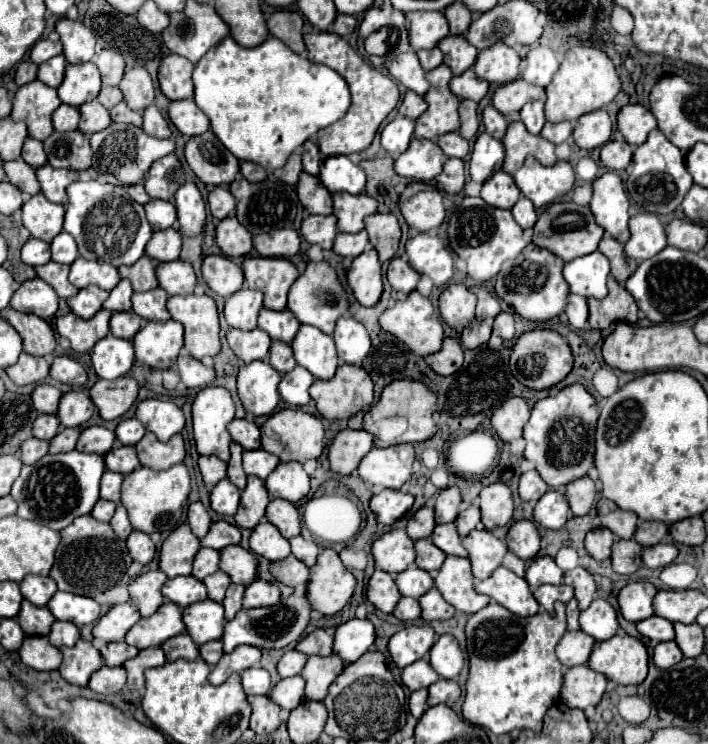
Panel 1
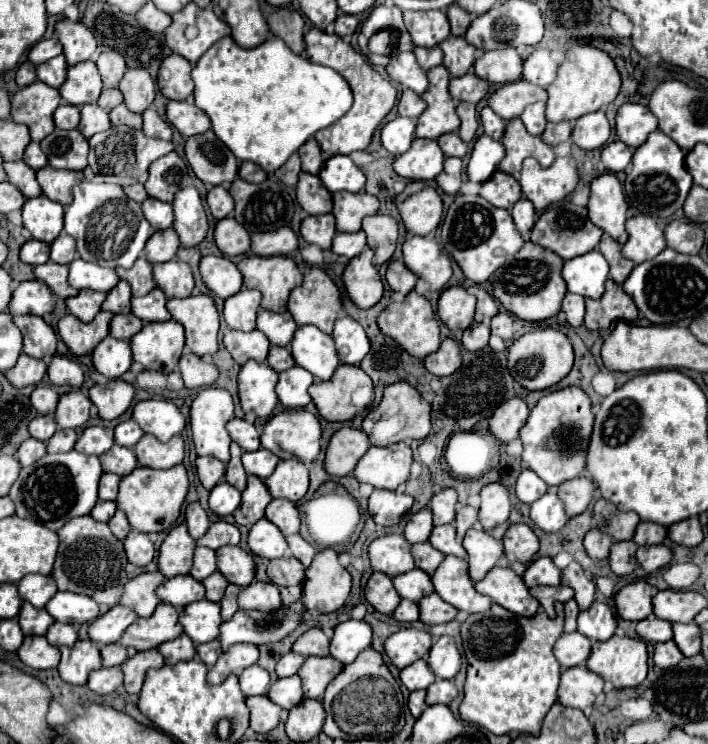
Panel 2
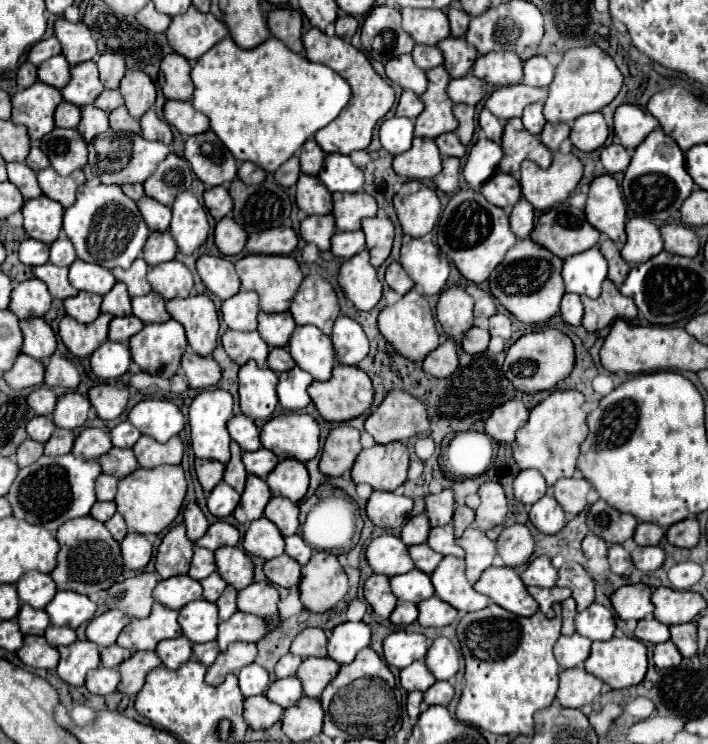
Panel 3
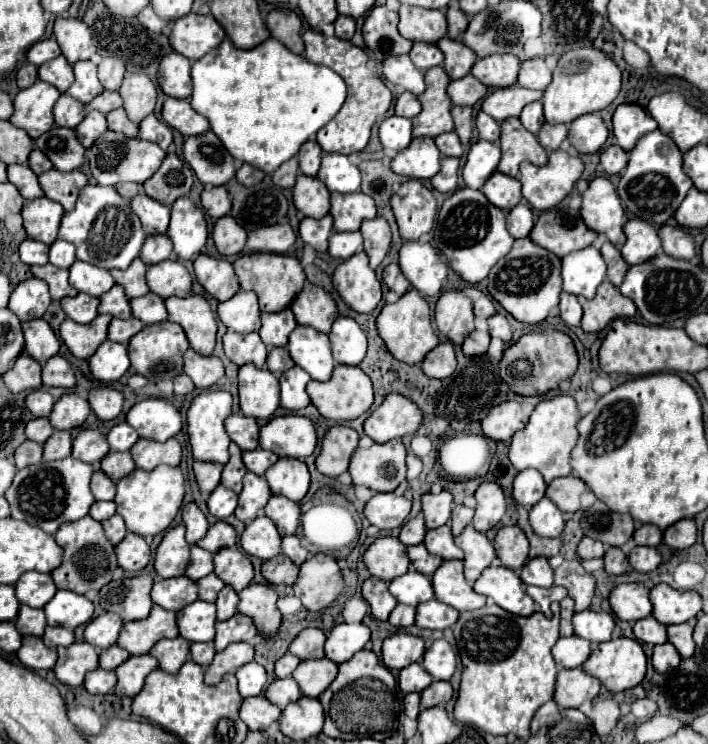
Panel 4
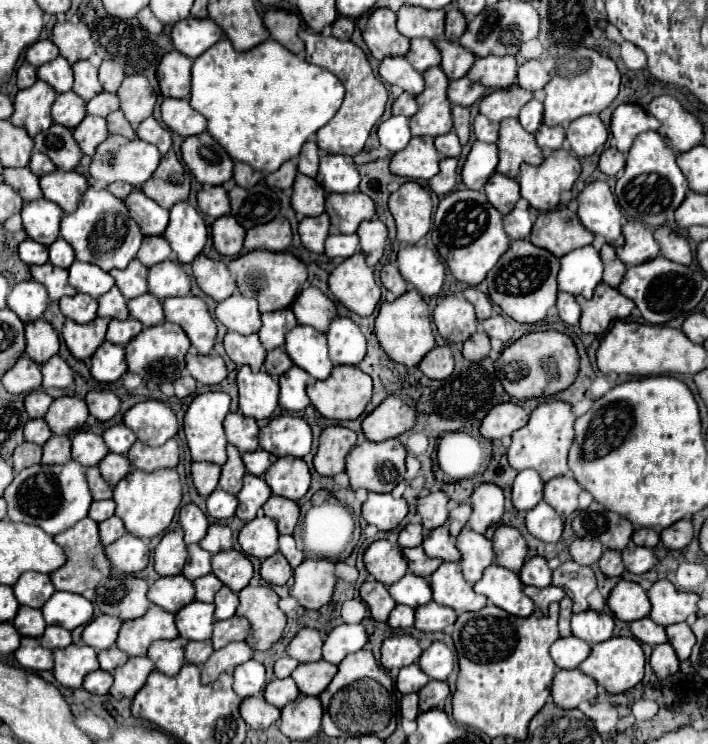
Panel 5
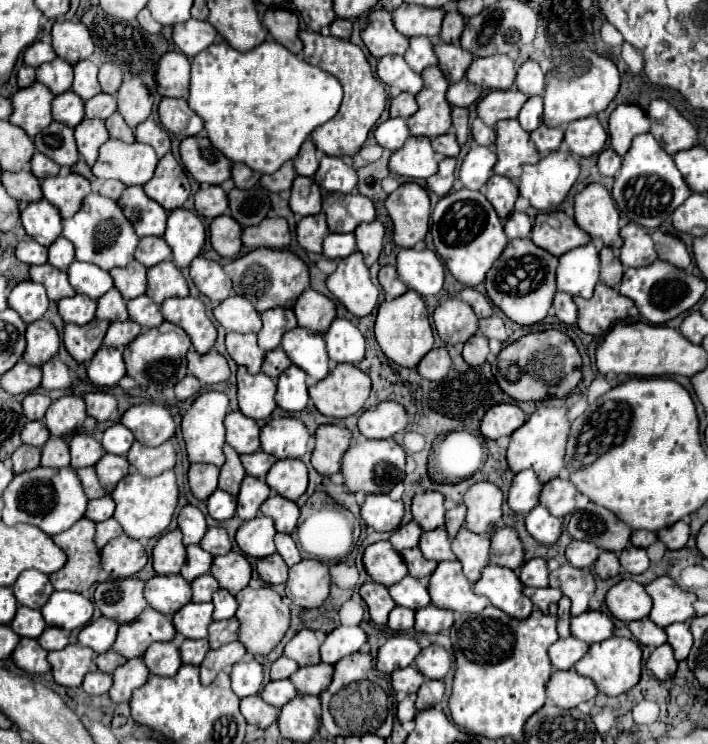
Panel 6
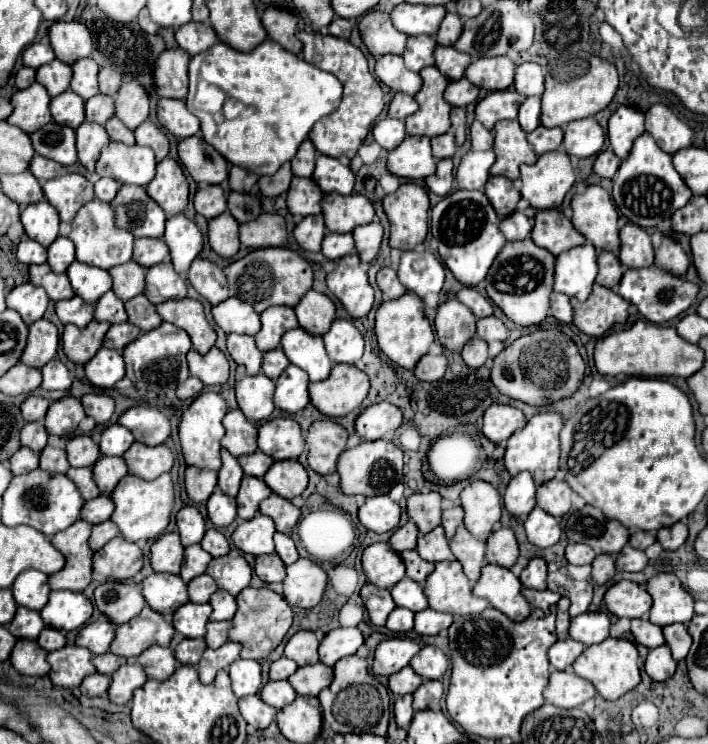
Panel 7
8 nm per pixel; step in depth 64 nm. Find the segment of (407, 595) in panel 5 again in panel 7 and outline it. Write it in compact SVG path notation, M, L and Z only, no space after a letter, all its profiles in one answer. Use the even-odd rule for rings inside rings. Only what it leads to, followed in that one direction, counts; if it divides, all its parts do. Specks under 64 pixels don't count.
M402 578L398 584L394 584L390 588L392 598L396 602L396 606L408 608L412 612L420 612L424 608L428 608L428 600L424 596L424 590L420 584L412 582L410 578Z

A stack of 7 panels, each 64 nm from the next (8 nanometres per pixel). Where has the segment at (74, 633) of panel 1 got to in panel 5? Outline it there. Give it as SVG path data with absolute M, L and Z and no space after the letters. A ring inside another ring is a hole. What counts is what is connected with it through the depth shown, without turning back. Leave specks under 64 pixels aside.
M46 626L40 644L48 650L56 650L56 648L66 648L68 644L72 644L72 636L68 630L64 630L62 626Z

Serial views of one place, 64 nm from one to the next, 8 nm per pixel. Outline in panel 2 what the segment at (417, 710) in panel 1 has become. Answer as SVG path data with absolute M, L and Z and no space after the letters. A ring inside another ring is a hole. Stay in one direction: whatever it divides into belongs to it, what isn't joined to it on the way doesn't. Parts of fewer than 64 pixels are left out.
M416 690L410 694L408 698L408 708L410 708L410 714L414 718L418 718L422 714L422 708L424 708L424 698L426 698L426 690Z

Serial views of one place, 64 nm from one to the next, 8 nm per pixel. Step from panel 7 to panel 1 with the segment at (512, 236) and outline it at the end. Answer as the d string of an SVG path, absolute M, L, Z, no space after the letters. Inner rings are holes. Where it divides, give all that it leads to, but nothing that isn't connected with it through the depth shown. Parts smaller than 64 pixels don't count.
M520 196L520 200L514 204L512 214L514 214L514 220L516 220L524 230L526 230L526 228L532 228L532 226L536 224L536 208L534 208L534 204L532 204L528 198L524 198L524 196Z

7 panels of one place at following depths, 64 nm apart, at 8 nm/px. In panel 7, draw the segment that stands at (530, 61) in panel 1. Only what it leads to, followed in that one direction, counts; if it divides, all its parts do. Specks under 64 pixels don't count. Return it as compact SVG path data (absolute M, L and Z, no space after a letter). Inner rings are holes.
M524 62L516 66L514 90L524 96L542 96L544 94L544 72L536 62Z

